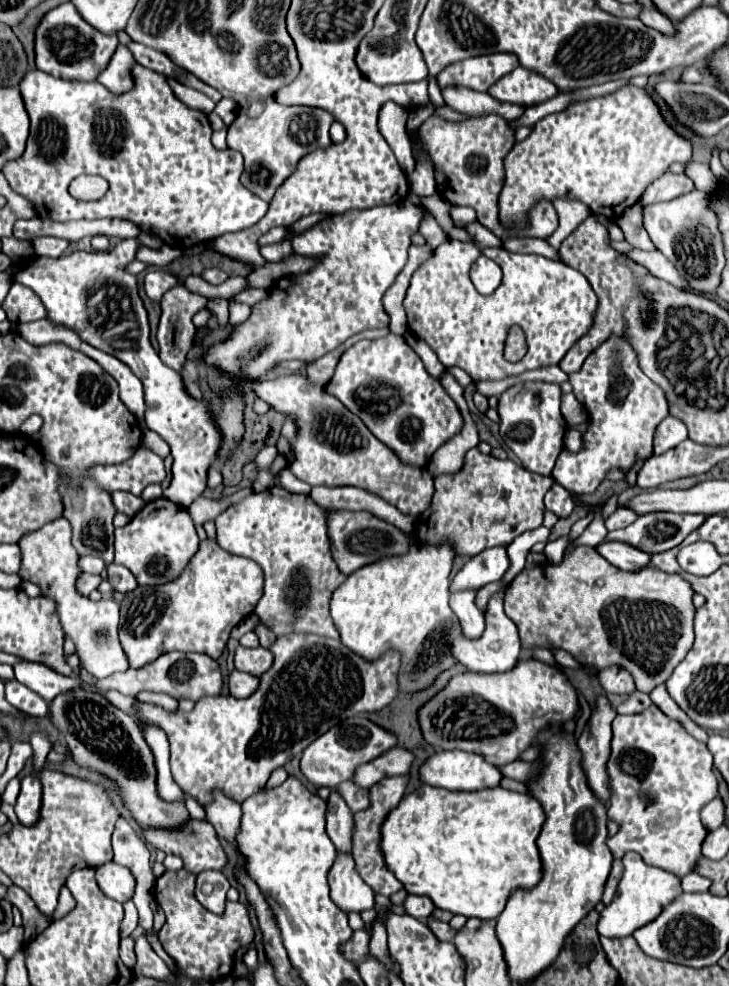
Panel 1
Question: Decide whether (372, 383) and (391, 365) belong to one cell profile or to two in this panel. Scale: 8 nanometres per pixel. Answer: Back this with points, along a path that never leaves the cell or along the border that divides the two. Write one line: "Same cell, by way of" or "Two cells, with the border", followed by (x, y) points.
Same cell, by way of (382, 373)

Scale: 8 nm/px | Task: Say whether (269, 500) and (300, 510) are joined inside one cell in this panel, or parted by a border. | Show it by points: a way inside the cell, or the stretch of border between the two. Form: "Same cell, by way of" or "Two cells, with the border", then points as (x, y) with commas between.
Same cell, by way of (285, 503)

